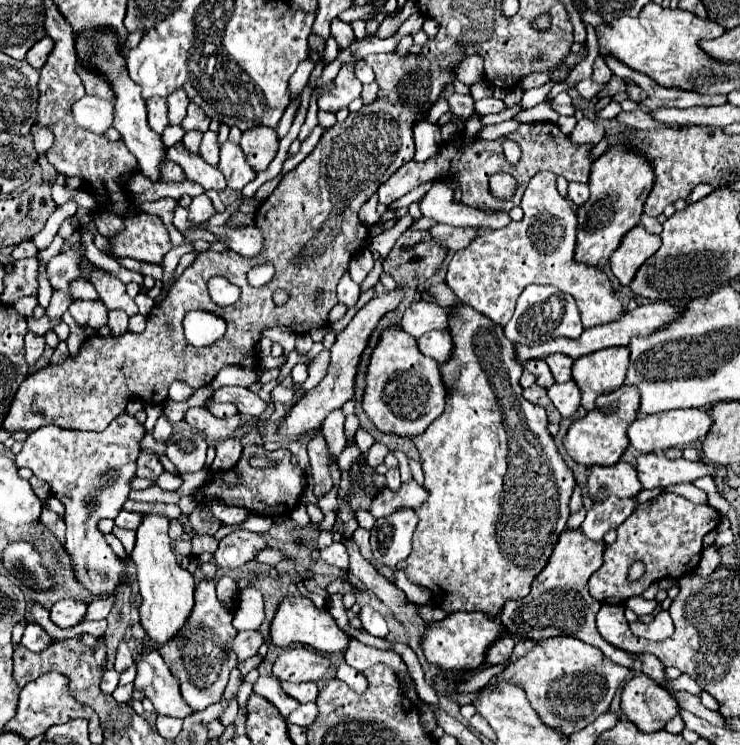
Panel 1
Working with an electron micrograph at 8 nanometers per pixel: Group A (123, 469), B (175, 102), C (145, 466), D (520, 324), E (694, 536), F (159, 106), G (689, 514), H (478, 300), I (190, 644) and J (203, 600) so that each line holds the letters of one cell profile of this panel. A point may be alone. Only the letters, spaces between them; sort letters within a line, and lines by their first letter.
A
B
C
D
E G
F
H
I J

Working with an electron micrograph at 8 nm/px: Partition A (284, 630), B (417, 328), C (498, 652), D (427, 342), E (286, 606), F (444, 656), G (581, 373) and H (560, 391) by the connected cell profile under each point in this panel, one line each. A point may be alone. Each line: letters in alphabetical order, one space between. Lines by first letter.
A E
B
C
D
F
G
H

